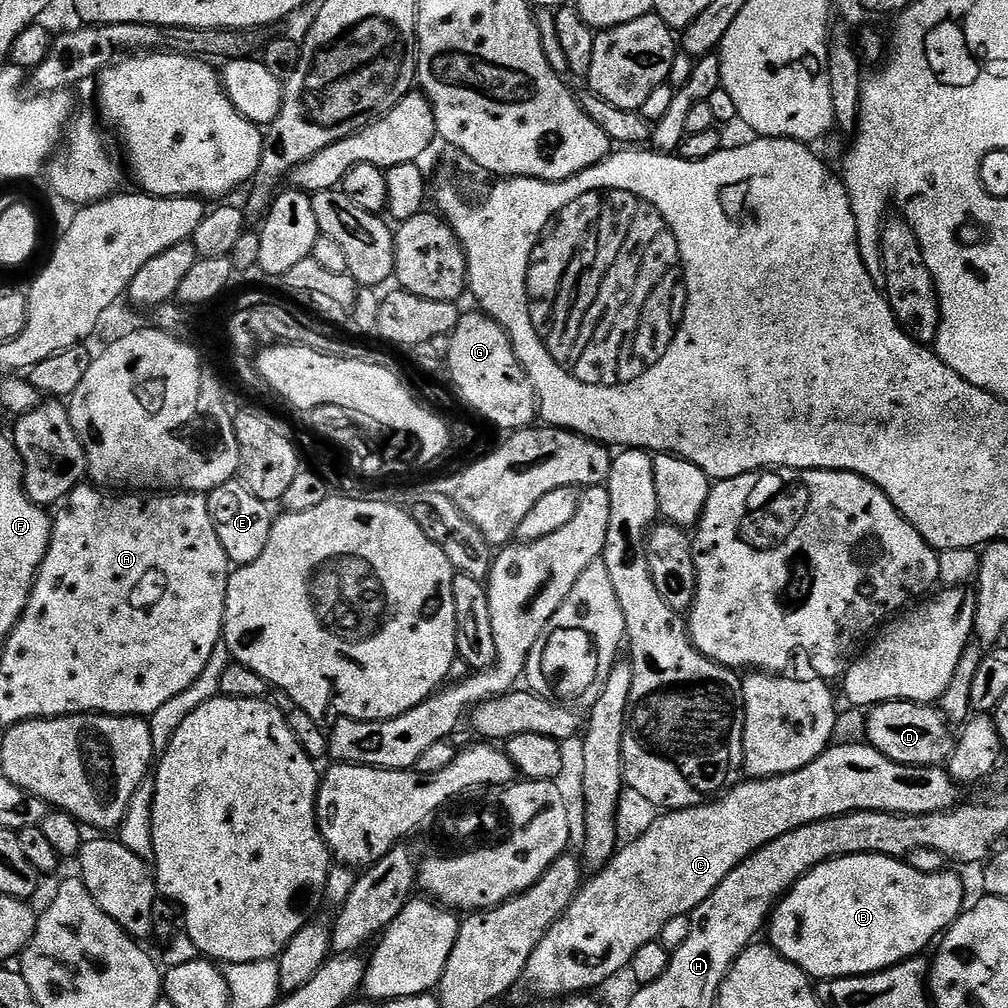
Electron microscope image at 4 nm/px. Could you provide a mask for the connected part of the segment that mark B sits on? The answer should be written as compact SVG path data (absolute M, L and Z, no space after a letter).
M843 856L827 860L796 882L777 903L766 936L776 951L794 962L794 966L802 969L813 981L841 980L847 976L881 972L921 955L932 939L935 941L947 932L965 907L964 884L951 870L922 874L895 856Z

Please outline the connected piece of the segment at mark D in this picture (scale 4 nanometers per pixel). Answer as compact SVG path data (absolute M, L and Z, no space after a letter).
M888 700L885 704L869 707L867 712L868 720L866 716L862 724L863 735L867 743L886 758L899 764L934 768L943 765L952 755L954 732L941 715L939 707L905 700Z

